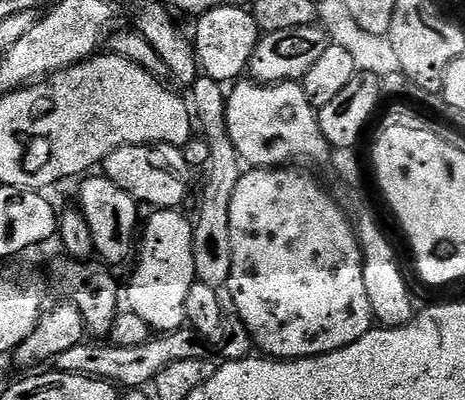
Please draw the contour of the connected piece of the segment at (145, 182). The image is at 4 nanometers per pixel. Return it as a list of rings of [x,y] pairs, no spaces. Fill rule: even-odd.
[[[138,143],[118,147],[103,160],[101,171],[109,181],[113,181],[113,185],[117,185],[117,189],[125,189],[125,193],[129,193],[136,204],[148,203],[151,209],[182,208],[193,175],[193,168],[185,161],[182,150],[170,147],[168,143]]]

